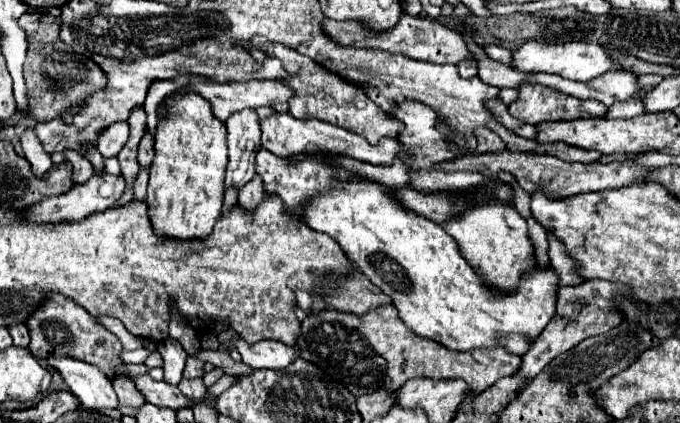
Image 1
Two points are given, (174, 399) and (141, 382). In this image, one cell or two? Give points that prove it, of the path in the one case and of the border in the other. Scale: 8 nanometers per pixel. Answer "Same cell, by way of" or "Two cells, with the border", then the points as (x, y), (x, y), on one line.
Same cell, by way of (159, 390)

